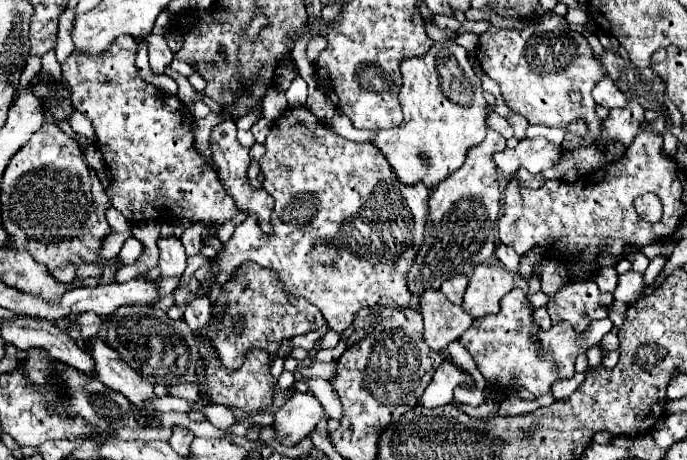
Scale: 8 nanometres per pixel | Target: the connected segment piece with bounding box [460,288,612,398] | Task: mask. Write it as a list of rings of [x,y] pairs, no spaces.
[[[514,288],[508,296],[504,296],[498,314],[488,314],[472,322],[468,332],[460,336],[460,344],[472,354],[486,386],[494,386],[498,390],[522,386],[538,398],[548,394],[554,382],[572,378],[576,374],[576,356],[598,344],[610,328],[610,318],[602,318],[590,322],[584,332],[576,332],[568,322],[556,322],[550,330],[542,330],[534,322],[534,308],[528,296],[520,288]]]

